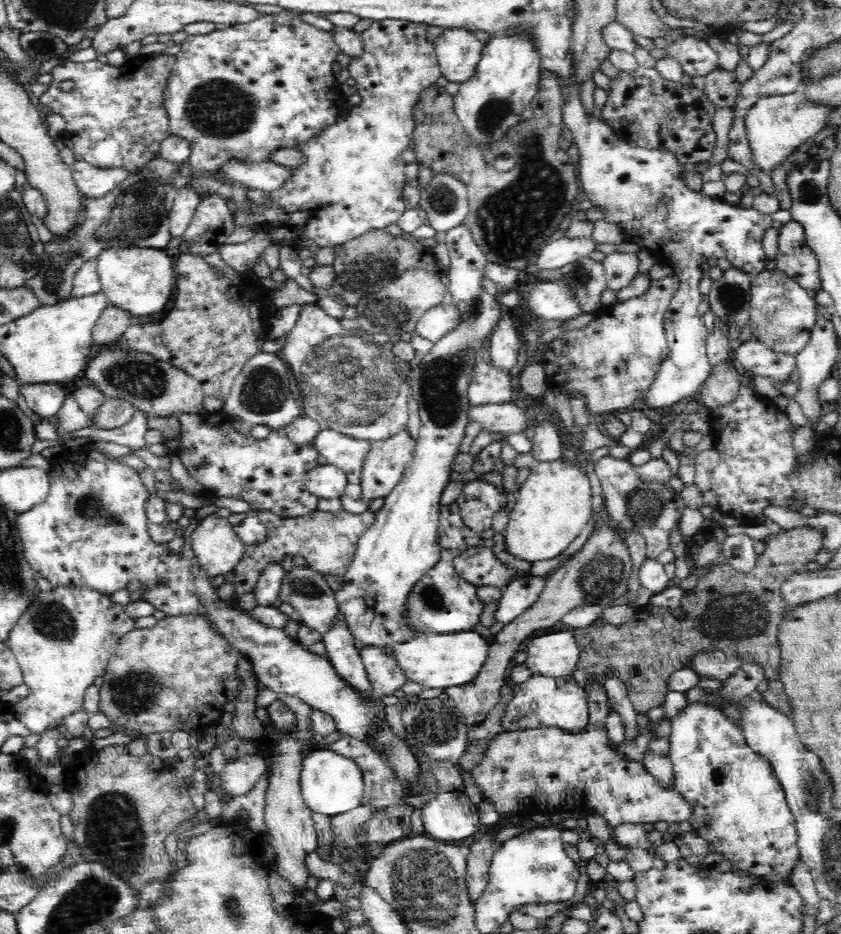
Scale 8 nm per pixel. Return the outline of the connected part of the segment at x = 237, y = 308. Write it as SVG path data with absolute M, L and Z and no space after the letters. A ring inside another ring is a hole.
M182 253L176 260L176 298L166 316L149 323L133 322L124 332L128 347L136 352L150 353L155 359L170 363L180 371L196 379L203 388L205 396L214 396L224 402L230 394L232 383L242 366L251 357L261 353L262 342L267 339L269 327L270 295L262 285L252 280L239 286L232 283L226 272L211 266L202 257ZM230 288L239 289L239 299L232 301L228 297Z

